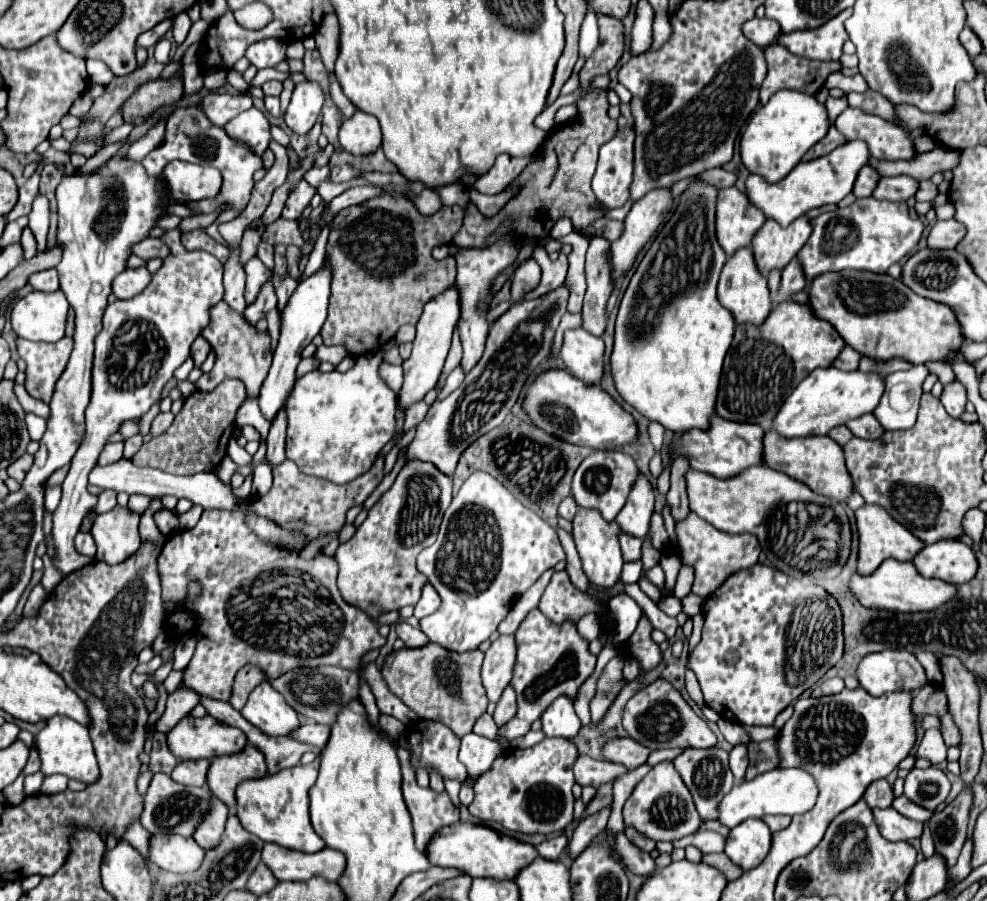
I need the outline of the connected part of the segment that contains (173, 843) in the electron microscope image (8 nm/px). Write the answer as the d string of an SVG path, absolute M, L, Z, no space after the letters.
M155 834L151 836L151 862L159 868L175 874L195 872L203 864L205 850L195 844L193 838L183 838L175 834Z

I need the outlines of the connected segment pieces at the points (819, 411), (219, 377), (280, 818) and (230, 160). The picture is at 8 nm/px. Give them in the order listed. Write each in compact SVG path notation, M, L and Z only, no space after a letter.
M837 368L813 370L785 400L783 408L777 412L771 428L785 438L799 436L819 436L827 434L831 428L847 424L861 414L873 412L883 396L883 378L865 372L843 372Z
M219 302L211 308L211 320L209 326L203 328L203 338L213 346L213 350L217 352L217 360L215 366L209 374L203 374L195 386L203 392L211 392L215 390L225 378L239 378L245 382L247 386L247 396L257 396L259 394L261 384L271 368L271 346L269 346L269 336L267 334L259 334L255 330L255 326L247 324L245 318L237 312L231 312L231 308L227 306L227 302Z
M319 760L307 766L295 766L281 770L277 774L267 774L257 780L245 780L237 788L237 810L243 828L263 842L273 842L283 848L299 850L299 852L317 852L323 850L325 844L319 840L319 834L313 830L309 814L309 788L317 780Z
M199 106L197 108L179 108L179 110L175 110L173 116L167 120L165 142L161 142L161 146L157 146L153 152L149 152L143 158L143 168L147 170L147 174L151 178L155 178L163 186L163 198L165 200L169 200L169 192L167 192L167 184L165 184L161 174L163 174L163 168L171 160L185 160L185 162L193 162L193 164L199 164L199 166L213 166L213 168L221 170L223 186L221 186L221 190L219 190L219 194L215 198L185 204L195 214L217 212L223 206L229 208L229 210L235 210L237 214L241 214L249 204L249 196L251 196L251 190L253 190L253 174L263 166L261 156L245 150L239 144L233 144L233 140L227 136L227 132L223 128L213 126L207 120L207 116L201 112Z

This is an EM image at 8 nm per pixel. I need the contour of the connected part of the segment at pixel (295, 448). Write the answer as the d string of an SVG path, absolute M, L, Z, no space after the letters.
M359 356L355 366L347 372L319 372L313 370L303 378L297 378L295 390L291 392L285 412L287 412L287 458L297 464L297 468L309 476L325 478L337 484L345 484L367 472L375 462L375 456L383 450L383 446L395 434L395 408L397 394L387 388L387 384L379 378L377 366L381 358Z

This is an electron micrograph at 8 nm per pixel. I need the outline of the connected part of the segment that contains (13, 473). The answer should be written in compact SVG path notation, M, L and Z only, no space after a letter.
M23 454L19 460L15 460L15 462L7 468L9 476L15 478L17 482L23 482L23 476L25 476L27 470L31 468L31 462L33 462L33 456L31 456L31 454Z

